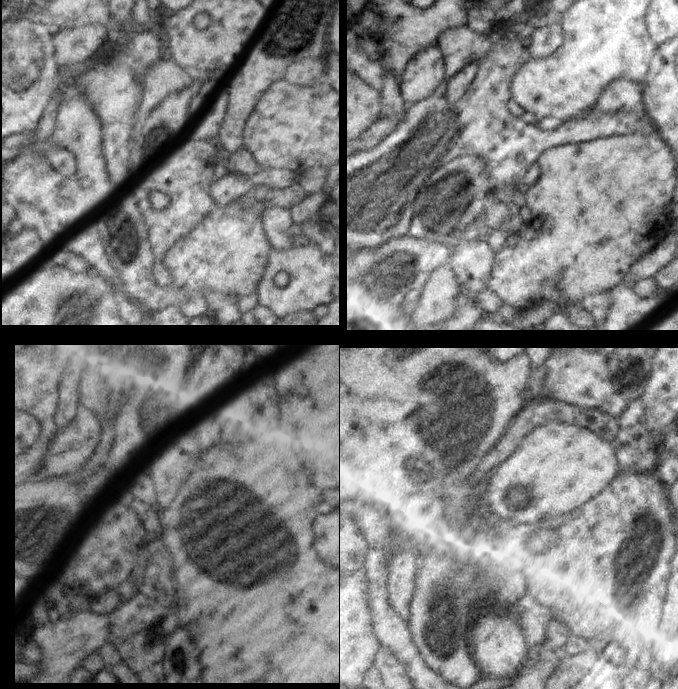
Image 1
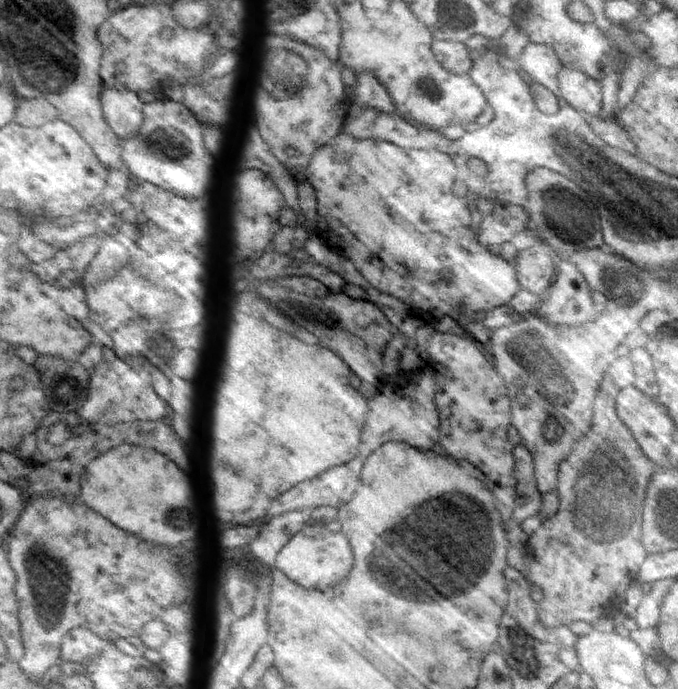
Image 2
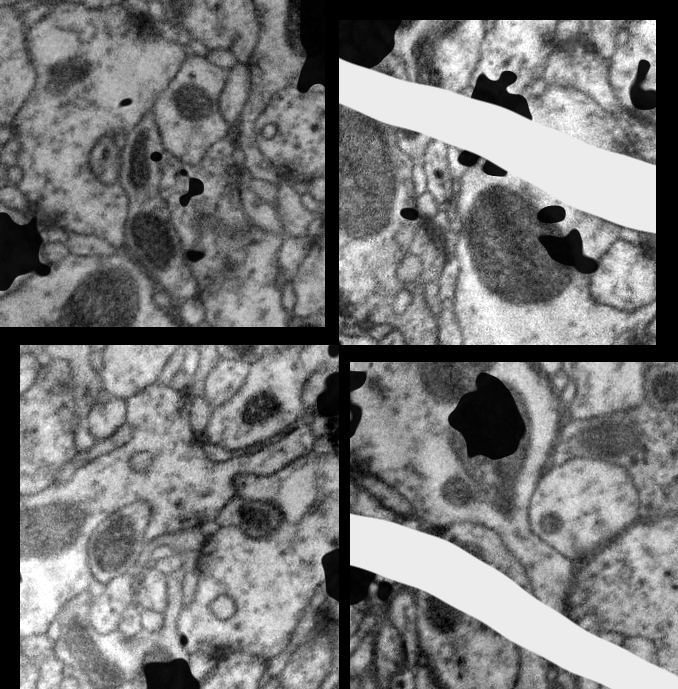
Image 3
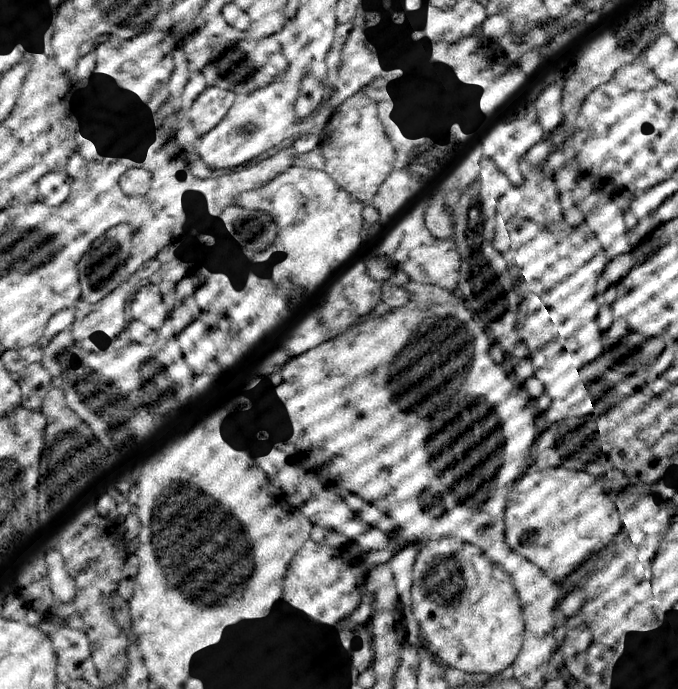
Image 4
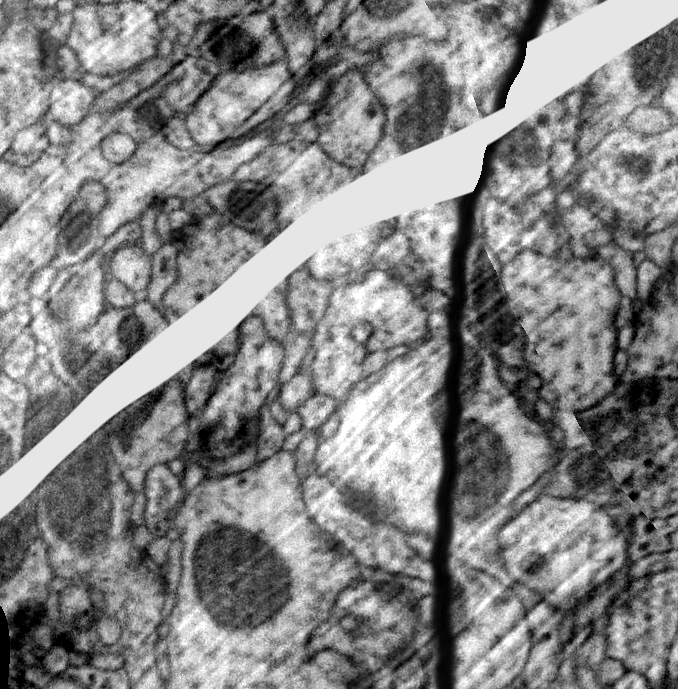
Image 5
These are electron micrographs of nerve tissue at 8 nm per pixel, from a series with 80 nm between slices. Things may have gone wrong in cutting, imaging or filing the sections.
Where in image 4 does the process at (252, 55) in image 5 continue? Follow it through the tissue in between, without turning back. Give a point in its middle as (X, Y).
(240, 67)

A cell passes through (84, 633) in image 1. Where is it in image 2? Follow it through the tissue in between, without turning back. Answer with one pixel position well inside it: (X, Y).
(616, 663)

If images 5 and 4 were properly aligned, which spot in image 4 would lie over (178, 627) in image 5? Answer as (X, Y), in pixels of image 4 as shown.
(140, 594)

